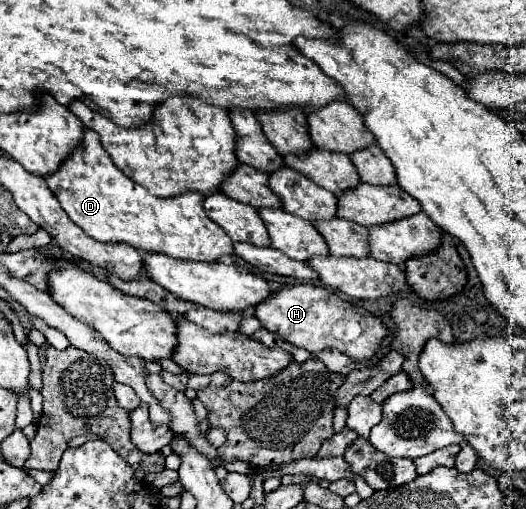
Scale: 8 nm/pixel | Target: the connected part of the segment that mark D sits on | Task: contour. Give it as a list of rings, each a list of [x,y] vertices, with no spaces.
[[[85,129],[83,145],[63,161],[57,173],[47,177],[47,185],[71,221],[101,243],[127,243],[135,249],[185,261],[211,263],[219,261],[223,255],[233,255],[233,241],[205,215],[203,197],[199,193],[191,191],[171,199],[151,197],[147,189],[131,183],[131,179],[115,167],[101,147],[99,135],[91,129]]]

